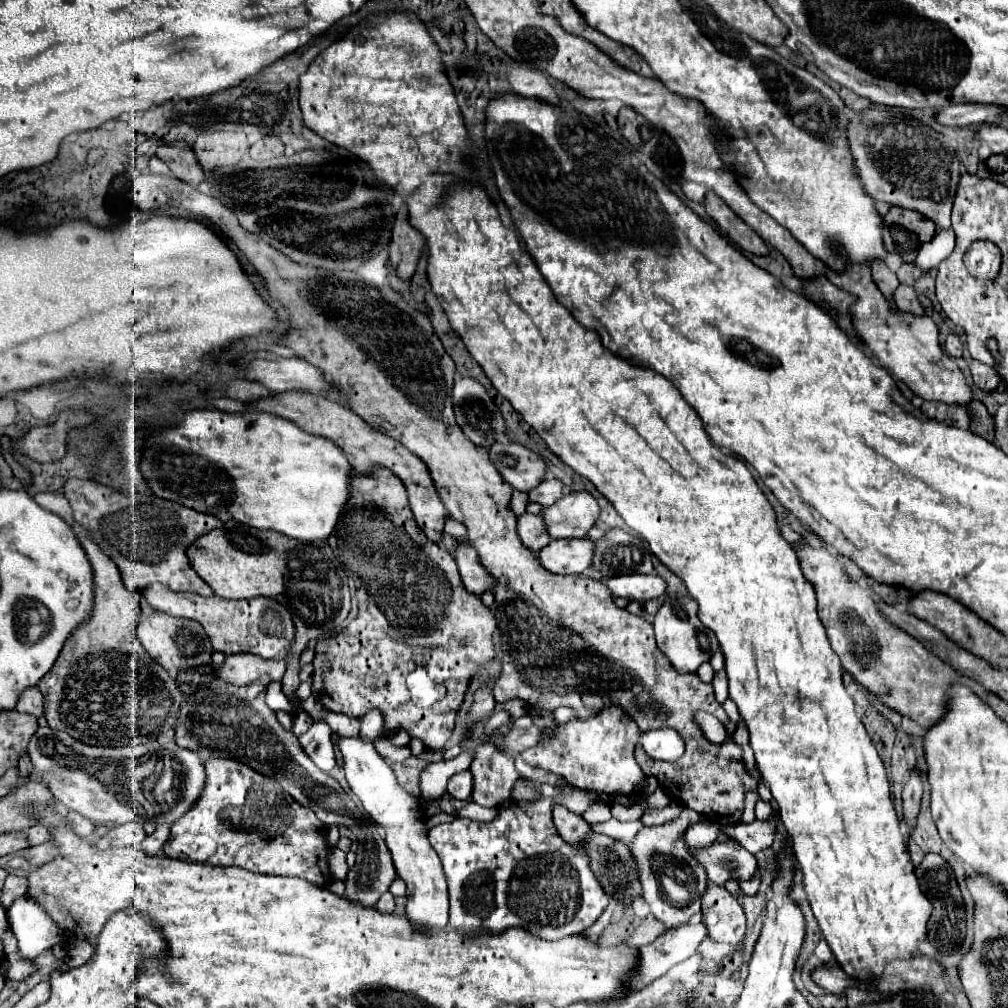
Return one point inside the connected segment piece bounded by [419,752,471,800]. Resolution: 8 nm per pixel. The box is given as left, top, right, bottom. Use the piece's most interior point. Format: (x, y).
(434, 778)

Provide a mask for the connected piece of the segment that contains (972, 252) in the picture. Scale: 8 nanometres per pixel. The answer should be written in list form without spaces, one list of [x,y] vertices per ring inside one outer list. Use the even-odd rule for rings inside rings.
[[[975,242],[965,254],[965,266],[975,278],[995,278],[1001,266],[999,248],[991,242]]]

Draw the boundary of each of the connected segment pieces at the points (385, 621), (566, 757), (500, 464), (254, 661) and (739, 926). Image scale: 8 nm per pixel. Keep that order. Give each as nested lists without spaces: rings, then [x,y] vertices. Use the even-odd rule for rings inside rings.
[[[375,466],[369,474],[351,470],[351,476],[345,518],[339,518],[327,544],[335,550],[335,556],[357,584],[359,616],[351,630],[315,644],[313,694],[329,712],[341,712],[355,718],[361,718],[371,708],[379,708],[385,716],[385,730],[405,728],[413,738],[421,738],[427,748],[441,748],[451,736],[455,712],[463,702],[469,678],[477,672],[479,664],[485,664],[495,656],[493,630],[497,620],[481,598],[463,590],[451,556],[441,556],[435,566],[431,566],[427,556],[419,550],[419,544],[427,544],[427,538],[419,526],[415,526],[415,518],[407,506],[405,486],[391,474],[391,470]],[[409,610],[413,610],[413,614],[415,610],[423,610],[423,622],[395,626],[395,622],[387,618],[387,612],[397,612],[397,618],[419,618],[419,614],[407,616]]]
[[[611,706],[603,708],[589,720],[575,718],[567,724],[557,726],[555,734],[551,734],[539,746],[525,750],[521,758],[533,768],[543,768],[547,772],[563,776],[567,784],[579,790],[591,790],[609,796],[631,794],[647,778],[633,756],[639,738],[641,732],[637,724],[631,718],[627,718],[621,708]]]
[[[495,442],[487,446],[487,452],[497,472],[515,490],[529,492],[543,480],[545,462],[521,444]]]
[[[239,652],[227,656],[215,674],[217,678],[235,686],[247,686],[261,674],[269,674],[273,680],[281,680],[285,674],[285,660],[263,660],[249,652]]]
[[[709,884],[703,894],[703,924],[715,942],[737,944],[745,936],[745,912],[723,886]]]

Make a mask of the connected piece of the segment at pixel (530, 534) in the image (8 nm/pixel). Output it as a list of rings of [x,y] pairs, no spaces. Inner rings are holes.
[[[523,514],[517,520],[517,536],[531,552],[539,552],[551,540],[543,530],[543,522],[539,522],[539,516],[535,514]]]

